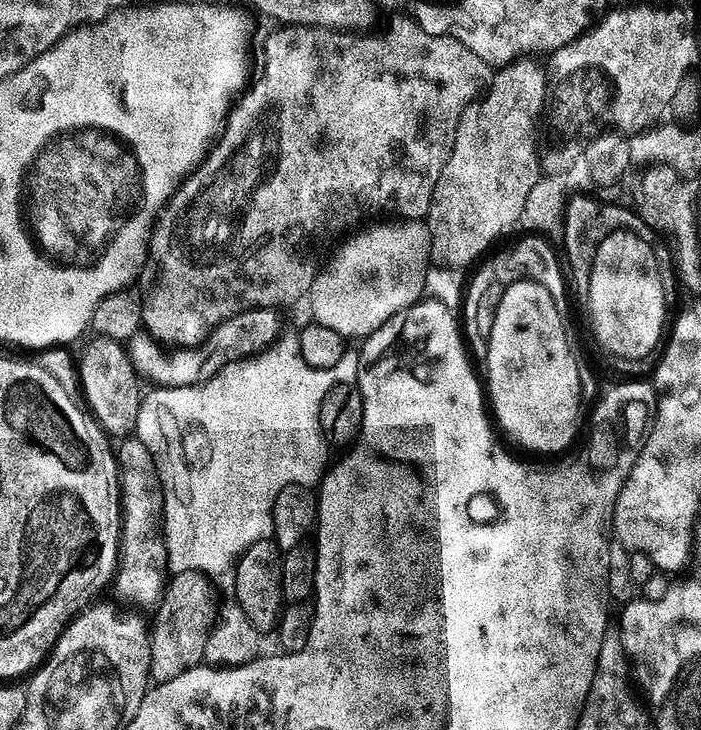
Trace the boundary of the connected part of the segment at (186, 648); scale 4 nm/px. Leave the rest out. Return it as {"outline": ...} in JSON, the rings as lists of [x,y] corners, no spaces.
{"outline":[[[177,572],[167,581],[164,594],[155,609],[156,625],[150,628],[150,676],[159,682],[178,678],[203,661],[206,638],[217,623],[216,588],[206,572]]]}

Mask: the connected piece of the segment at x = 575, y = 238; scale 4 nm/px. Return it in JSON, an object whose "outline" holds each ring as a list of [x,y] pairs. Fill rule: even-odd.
{"outline":[[[582,194],[576,195],[571,195],[567,199],[560,238],[564,242],[564,250],[566,252],[564,258],[573,291],[575,288],[580,293],[580,296],[584,296],[587,295],[589,290],[590,273],[593,270],[594,257],[597,254],[598,246],[601,245],[602,239],[622,229],[628,233],[641,234],[642,221],[639,213],[631,208],[620,207],[611,202],[604,202],[593,195],[590,195],[591,197]]]}

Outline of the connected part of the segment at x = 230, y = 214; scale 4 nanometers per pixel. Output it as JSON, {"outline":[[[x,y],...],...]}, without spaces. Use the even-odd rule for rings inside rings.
{"outline":[[[411,15],[393,16],[396,17],[389,24],[389,29],[381,36],[338,32],[334,28],[280,26],[275,29],[277,32],[272,32],[265,38],[264,73],[257,78],[253,88],[251,85],[233,103],[218,139],[208,149],[208,155],[180,183],[180,187],[165,204],[151,236],[148,237],[148,257],[144,259],[144,268],[138,277],[142,328],[148,335],[165,346],[194,348],[205,340],[216,325],[230,319],[234,314],[249,312],[251,308],[276,310],[279,309],[279,304],[303,301],[321,267],[320,247],[327,242],[328,236],[343,237],[361,222],[369,218],[380,218],[385,214],[405,220],[424,220],[427,217],[438,174],[442,174],[442,166],[446,166],[446,158],[450,158],[450,150],[454,146],[460,116],[487,89],[494,75],[494,68],[493,65],[482,62],[482,58],[478,58],[474,50],[466,50],[459,38],[428,34]]]}

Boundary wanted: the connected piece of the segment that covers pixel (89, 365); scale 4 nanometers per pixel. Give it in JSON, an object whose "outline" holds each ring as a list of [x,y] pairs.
{"outline":[[[96,336],[78,356],[78,371],[83,403],[94,420],[112,438],[128,438],[135,433],[142,399],[141,377],[137,376],[121,341]]]}

